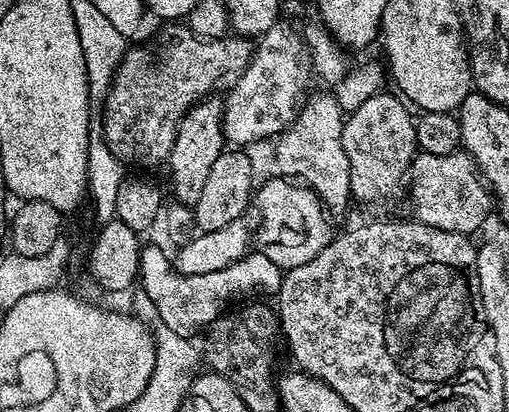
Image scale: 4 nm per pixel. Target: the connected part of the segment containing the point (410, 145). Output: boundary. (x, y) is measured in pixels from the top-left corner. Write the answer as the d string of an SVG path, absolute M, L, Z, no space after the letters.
M381 91L370 95L343 123L344 152L351 167L350 195L355 202L382 205L396 200L401 193L403 196L410 165L419 152L415 114L405 109L401 96L391 93Z

